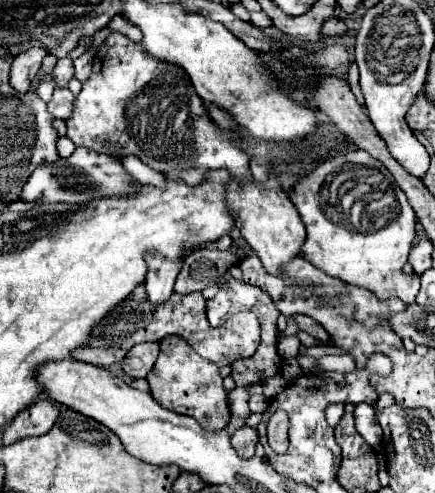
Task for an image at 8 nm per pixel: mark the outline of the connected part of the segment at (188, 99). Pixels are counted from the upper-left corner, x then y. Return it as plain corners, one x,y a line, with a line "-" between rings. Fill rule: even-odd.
114,32
110,34
96,52
96,62
90,78
84,82
80,94
74,100
74,112
66,120
68,138
76,146
84,146
96,150
100,154
122,158
128,154
138,156
144,164
154,170
164,170
168,174
182,176
186,170
194,170
202,174
208,168
228,168
234,178
248,178
248,156
236,146
236,142
228,142
228,134
220,134
212,122
208,122
208,114
204,114
202,100
190,86
190,78
178,66
156,62
144,54
144,48
126,36

